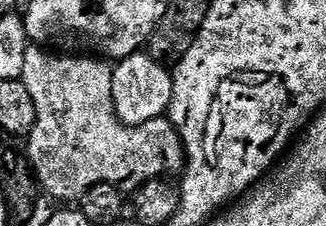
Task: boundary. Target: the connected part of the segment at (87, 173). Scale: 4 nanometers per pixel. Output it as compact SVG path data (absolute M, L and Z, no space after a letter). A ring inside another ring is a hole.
M33 44L23 56L23 72L19 80L31 96L37 117L32 132L27 135L27 161L40 189L42 186L51 197L62 198L65 201L62 203L69 204L72 198L73 201L80 199L92 186L104 182L125 192L136 192L140 186L161 180L157 178L164 174L176 175L182 169L186 161L185 148L168 117L147 120L147 124L138 126L124 126L116 118L113 112L113 76L104 61L93 56L62 56Z

